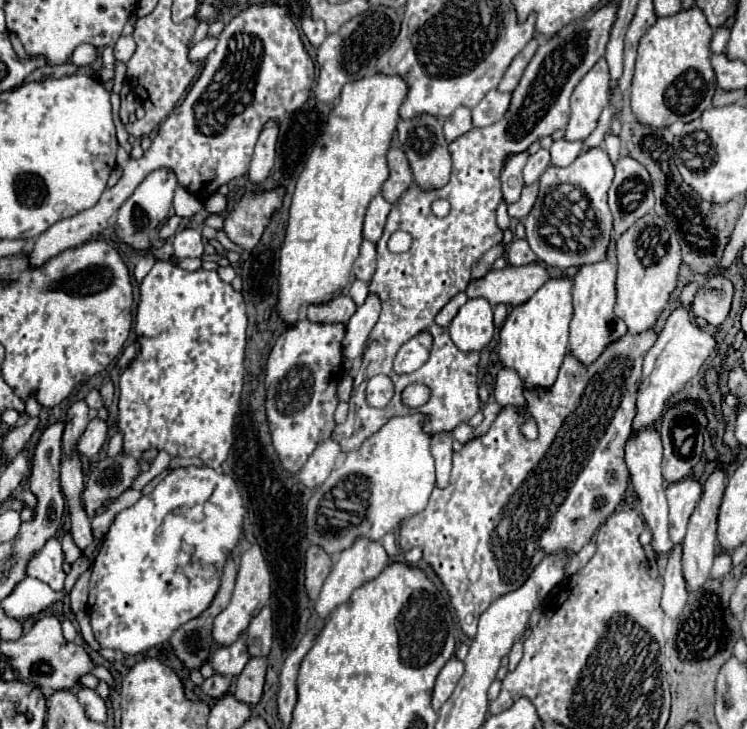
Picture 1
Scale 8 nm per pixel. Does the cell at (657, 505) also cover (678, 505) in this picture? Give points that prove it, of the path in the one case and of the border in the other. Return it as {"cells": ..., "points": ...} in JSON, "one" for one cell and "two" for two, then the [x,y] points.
{"cells":"two","points":[[666,485],[665,493],[668,501],[669,522],[668,532],[671,541],[673,541],[674,544]]}

